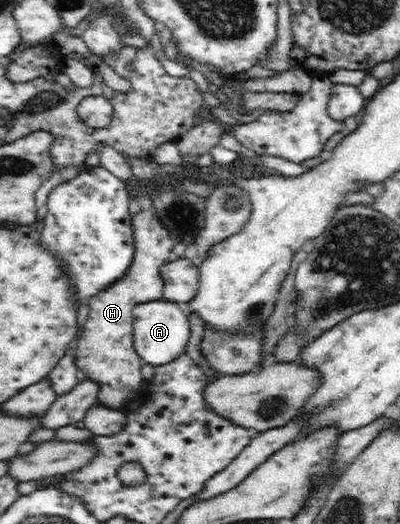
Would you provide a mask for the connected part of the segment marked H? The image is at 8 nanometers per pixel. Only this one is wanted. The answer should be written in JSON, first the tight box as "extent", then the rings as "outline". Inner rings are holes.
{"extent":[72,210,174,410],"outline":[[[144,210],[132,218],[134,237],[134,258],[129,270],[122,278],[112,286],[106,287],[98,295],[94,295],[89,301],[89,312],[86,322],[82,327],[78,340],[72,346],[73,355],[76,357],[77,367],[85,375],[85,380],[98,384],[98,403],[111,409],[123,410],[124,406],[134,398],[137,390],[144,384],[143,360],[135,351],[133,345],[133,308],[138,304],[162,299],[162,288],[165,286],[161,277],[161,267],[168,263],[170,250],[174,246],[172,234],[168,226],[162,222],[160,215],[154,216],[152,210]]]}

